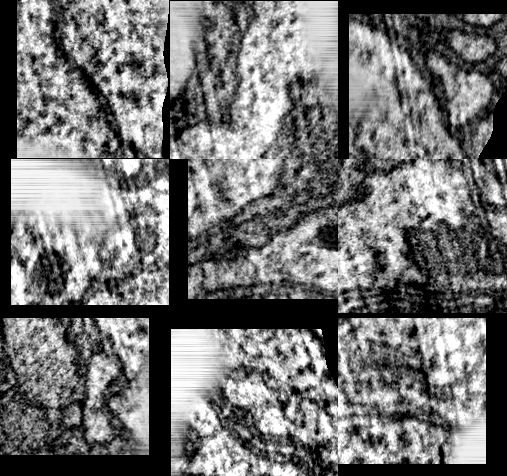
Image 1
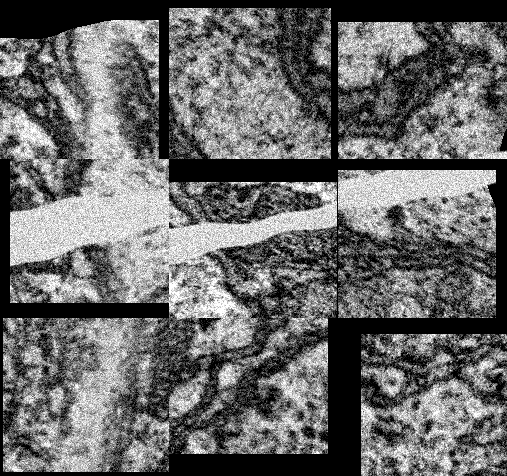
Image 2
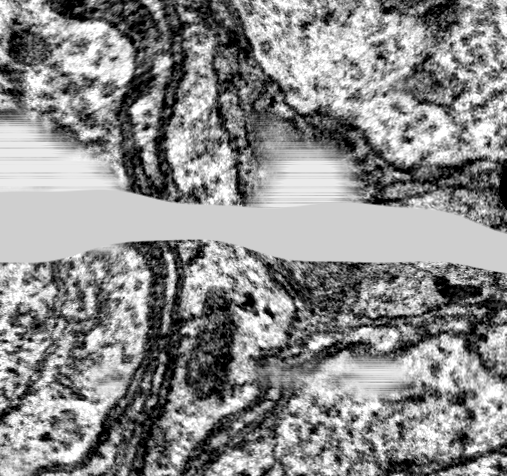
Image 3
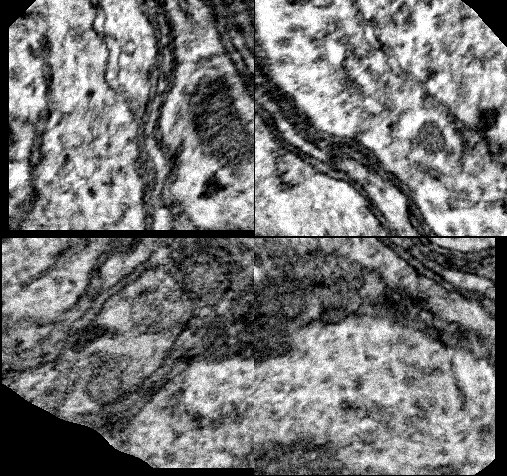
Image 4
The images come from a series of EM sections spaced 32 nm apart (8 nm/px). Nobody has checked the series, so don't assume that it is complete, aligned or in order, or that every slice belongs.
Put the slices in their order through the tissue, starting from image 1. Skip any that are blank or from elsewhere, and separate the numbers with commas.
1, 2, 4, 3

